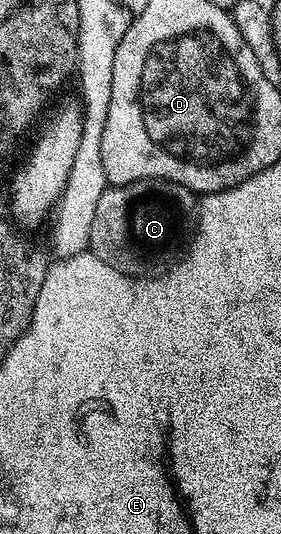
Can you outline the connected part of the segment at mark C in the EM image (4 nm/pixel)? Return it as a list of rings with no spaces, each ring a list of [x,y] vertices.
[[[142,179],[137,181],[137,184],[139,187],[135,187],[132,183],[111,185],[108,186],[105,193],[101,193],[101,201],[97,201],[97,210],[93,213],[93,229],[91,230],[91,246],[89,250],[92,255],[101,257],[101,261],[105,261],[105,265],[113,265],[113,269],[117,269],[122,275],[150,277],[160,274],[180,254],[185,241],[190,240],[197,222],[197,195],[196,192],[191,191],[188,187],[177,185],[171,179]]]

